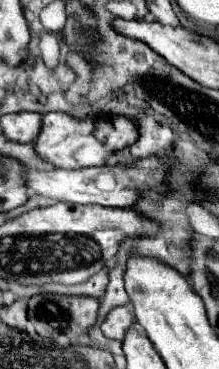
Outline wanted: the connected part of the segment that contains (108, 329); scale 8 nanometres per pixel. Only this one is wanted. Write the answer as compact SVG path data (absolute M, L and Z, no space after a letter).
M117 306L117 308L113 308L113 310L107 314L105 322L101 324L101 330L103 330L103 334L105 334L107 338L123 340L125 328L129 328L129 324L133 324L133 322L135 322L135 320L133 320L131 312L129 312L125 306Z

